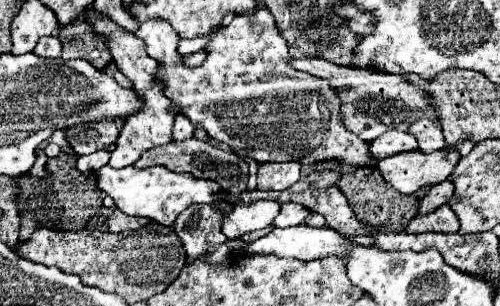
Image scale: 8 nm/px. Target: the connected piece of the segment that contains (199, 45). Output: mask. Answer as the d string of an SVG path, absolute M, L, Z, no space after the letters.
M215 28L215 30L209 32L207 36L195 36L195 38L191 38L191 40L181 40L181 42L179 42L179 54L193 54L193 52L203 50L203 48L209 44L211 36L213 36L217 30L219 30L219 28Z

